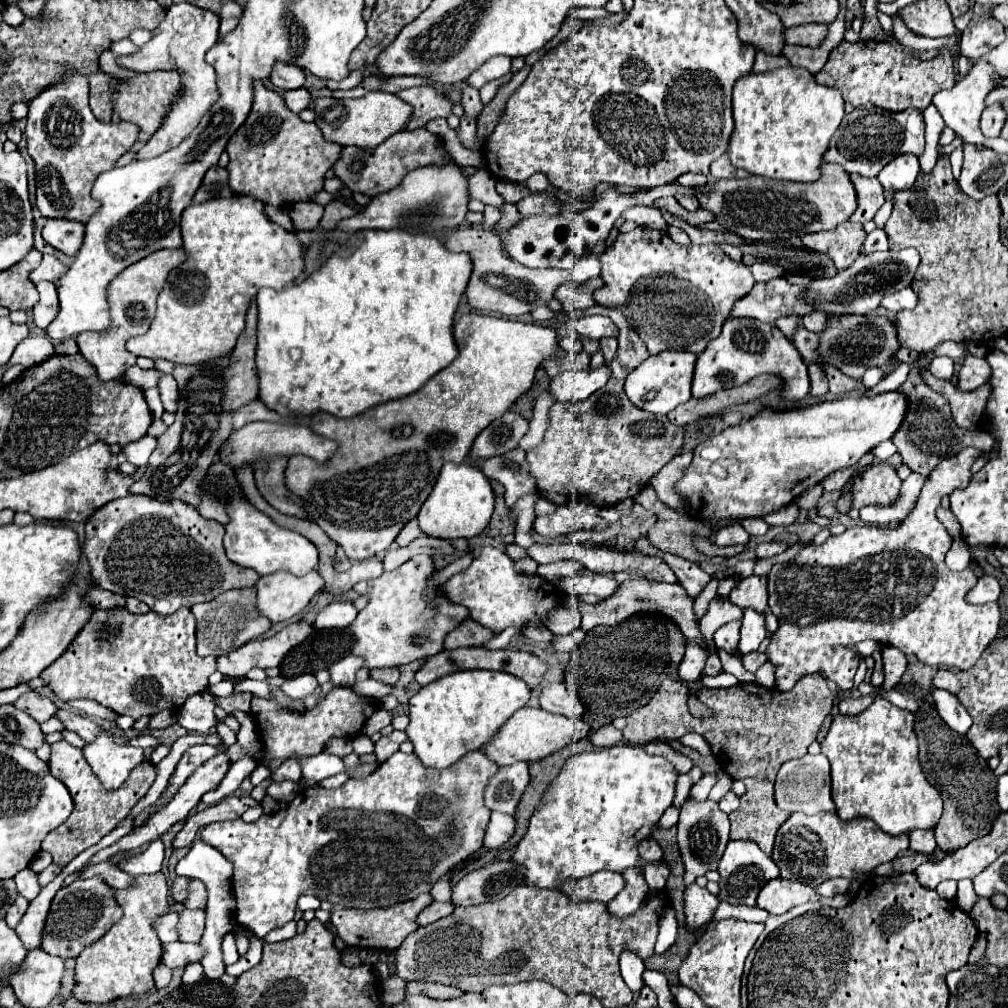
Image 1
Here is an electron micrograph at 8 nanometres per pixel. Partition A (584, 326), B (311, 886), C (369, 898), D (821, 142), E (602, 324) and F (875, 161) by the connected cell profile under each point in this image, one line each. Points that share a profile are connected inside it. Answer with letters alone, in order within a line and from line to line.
A E
B C
D
F

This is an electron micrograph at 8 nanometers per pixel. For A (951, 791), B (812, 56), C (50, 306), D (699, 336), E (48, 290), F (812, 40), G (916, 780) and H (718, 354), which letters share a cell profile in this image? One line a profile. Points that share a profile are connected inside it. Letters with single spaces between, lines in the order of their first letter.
A
B
C E
D
F
G
H

